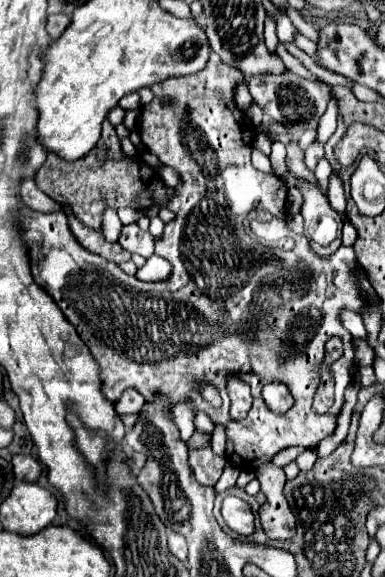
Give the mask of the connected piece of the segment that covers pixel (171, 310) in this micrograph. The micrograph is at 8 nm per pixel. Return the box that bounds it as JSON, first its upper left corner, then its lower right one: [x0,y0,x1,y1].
[21,52,367,470]

